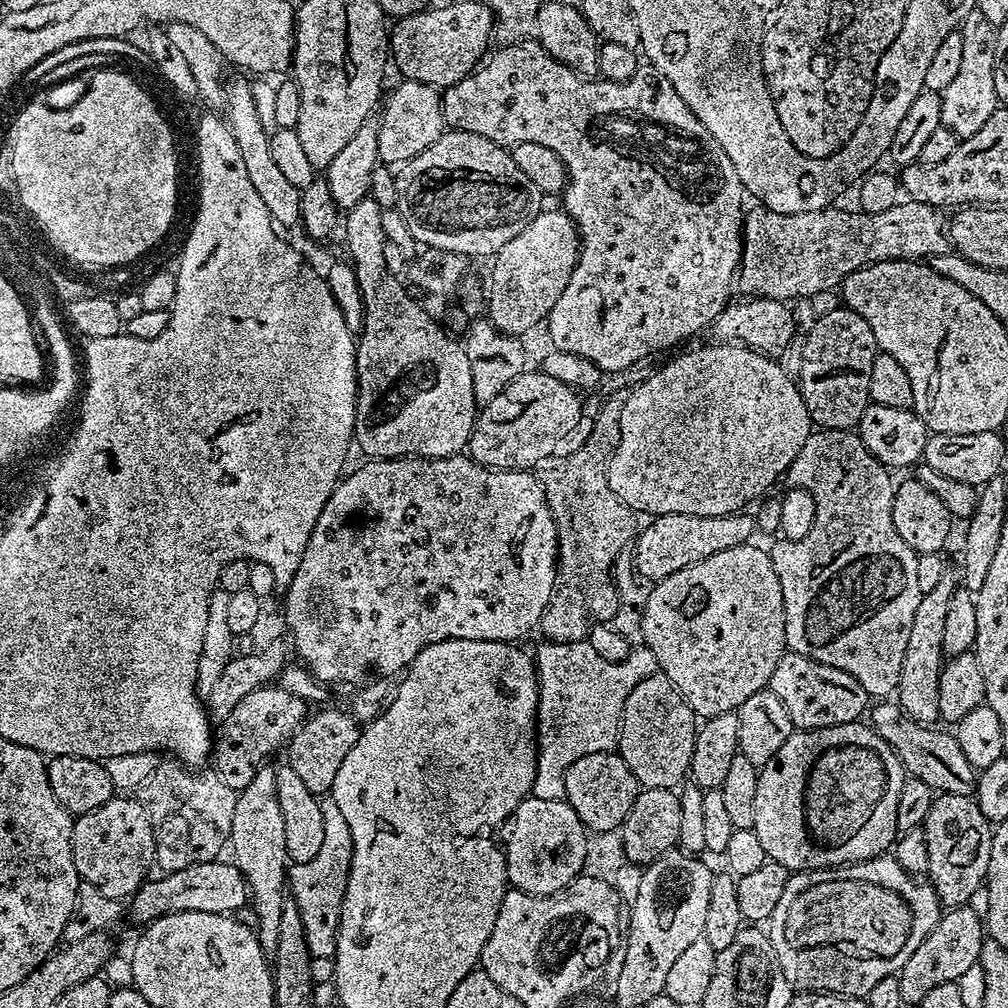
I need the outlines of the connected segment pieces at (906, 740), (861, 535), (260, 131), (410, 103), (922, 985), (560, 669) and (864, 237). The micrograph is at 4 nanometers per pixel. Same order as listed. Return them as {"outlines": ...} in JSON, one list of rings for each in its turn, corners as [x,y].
{"outlines":[[[[880,702],[876,709],[873,707],[871,727],[875,728],[879,736],[894,750],[894,754],[904,766],[905,773],[911,774],[915,779],[926,782],[928,787],[937,793],[953,792],[954,794],[969,795],[975,789],[977,773],[966,762],[966,754],[962,754],[962,746],[958,746],[955,735],[940,726],[919,724],[914,718],[905,714],[903,708],[896,702]]],[[[825,428],[813,431],[806,438],[806,446],[798,450],[798,458],[788,468],[786,473],[787,483],[794,488],[804,488],[814,498],[816,513],[814,514],[814,526],[810,526],[810,534],[806,538],[797,540],[781,539],[780,556],[778,555],[778,571],[780,574],[780,585],[782,586],[782,602],[786,614],[786,645],[791,651],[802,654],[811,660],[822,662],[826,666],[834,666],[838,670],[846,670],[862,686],[872,698],[888,698],[897,691],[900,686],[900,675],[902,674],[902,658],[906,654],[906,642],[910,639],[910,622],[914,622],[914,610],[918,610],[918,602],[921,594],[918,590],[918,562],[917,553],[906,542],[902,542],[902,534],[894,530],[894,514],[892,513],[892,494],[894,491],[893,473],[866,450],[866,446],[860,441],[855,431],[843,428]]],[[[229,75],[226,87],[222,92],[222,104],[228,107],[226,123],[228,129],[234,134],[234,142],[238,142],[238,154],[242,154],[242,163],[246,166],[246,174],[257,192],[258,198],[262,198],[266,210],[272,215],[277,225],[300,224],[300,193],[301,189],[294,187],[287,178],[278,170],[278,162],[274,162],[274,154],[270,154],[270,132],[262,126],[262,122],[256,113],[252,98],[252,84],[244,81],[243,75]]],[[[401,79],[399,83],[389,96],[387,93],[383,97],[378,112],[378,154],[388,166],[399,166],[413,160],[422,154],[422,150],[426,150],[426,146],[438,142],[446,130],[441,89],[413,80]]],[[[961,906],[958,908],[949,908],[940,917],[940,921],[934,926],[934,930],[930,930],[930,934],[926,934],[926,938],[922,938],[922,946],[918,946],[918,950],[914,950],[914,954],[910,954],[910,962],[906,962],[906,966],[902,966],[898,973],[899,993],[905,1005],[919,1005],[922,998],[926,998],[929,990],[934,990],[934,986],[942,986],[942,982],[963,981],[963,976],[973,967],[979,965],[980,955],[986,943],[986,924],[980,915],[974,909]]],[[[540,642],[534,648],[538,678],[536,773],[531,795],[563,800],[566,770],[586,754],[611,752],[620,743],[620,719],[626,698],[638,682],[657,675],[656,659],[646,646],[629,647],[626,658],[608,662],[587,642]]],[[[905,199],[903,202],[890,206],[890,210],[882,210],[882,214],[870,214],[853,210],[847,212],[841,206],[829,206],[822,210],[814,210],[813,212],[803,212],[802,214],[778,214],[774,210],[763,206],[749,207],[744,218],[744,253],[740,259],[740,271],[738,273],[738,288],[741,293],[747,294],[749,297],[765,296],[771,300],[782,300],[785,302],[793,302],[799,296],[816,296],[839,289],[843,285],[845,278],[850,274],[854,274],[854,270],[862,270],[868,264],[877,264],[883,260],[919,260],[923,261],[929,256],[937,256],[943,252],[949,251],[950,241],[946,231],[946,220],[943,220],[941,209],[930,205],[923,205],[922,202],[916,202],[912,199]]]]}

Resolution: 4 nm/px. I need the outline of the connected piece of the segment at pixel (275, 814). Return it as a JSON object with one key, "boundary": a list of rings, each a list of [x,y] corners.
{"boundary":[[[268,764],[256,769],[248,786],[238,793],[228,843],[232,860],[246,878],[250,909],[256,918],[254,931],[265,955],[272,956],[278,944],[283,902],[286,899],[287,869],[286,830],[277,798],[275,769]]]}

